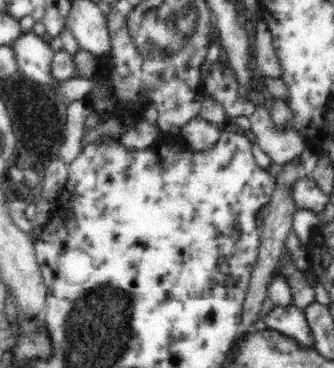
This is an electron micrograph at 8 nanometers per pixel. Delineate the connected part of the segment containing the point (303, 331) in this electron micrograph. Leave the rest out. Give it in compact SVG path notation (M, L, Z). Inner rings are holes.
M294 303L288 305L288 307L276 305L262 319L269 329L291 336L296 343L303 344L303 347L315 349L312 330L308 327L308 320L306 320L303 310L296 307Z

